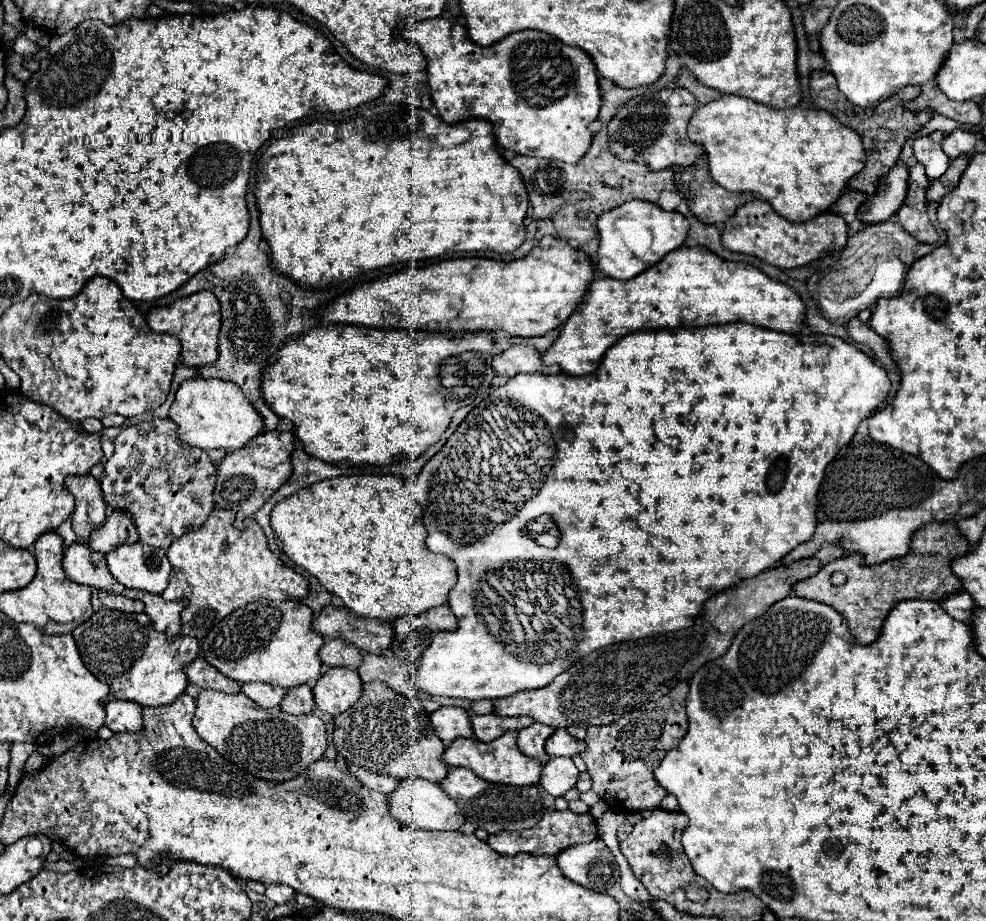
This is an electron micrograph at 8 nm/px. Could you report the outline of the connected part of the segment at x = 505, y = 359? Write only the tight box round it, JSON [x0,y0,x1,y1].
[493,344,559,378]

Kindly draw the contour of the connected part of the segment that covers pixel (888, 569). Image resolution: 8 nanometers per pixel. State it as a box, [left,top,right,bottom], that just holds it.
[793,522,969,644]

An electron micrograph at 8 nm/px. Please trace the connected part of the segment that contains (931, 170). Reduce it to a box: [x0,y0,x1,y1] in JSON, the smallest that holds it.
[913,132,951,180]

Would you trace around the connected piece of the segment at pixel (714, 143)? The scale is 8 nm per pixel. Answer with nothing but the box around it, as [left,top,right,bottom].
[689,94,865,222]

